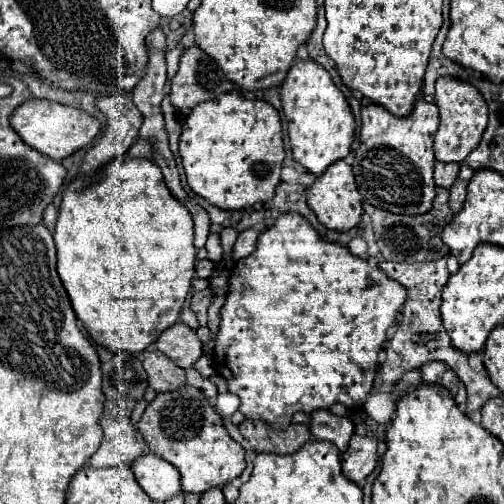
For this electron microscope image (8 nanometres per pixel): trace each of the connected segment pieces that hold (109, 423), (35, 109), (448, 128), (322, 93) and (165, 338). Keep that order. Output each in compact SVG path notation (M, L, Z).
M102 417L100 425L104 439L100 443L100 449L90 457L92 467L112 467L112 465L130 467L130 463L148 453L144 437L130 419Z
M28 99L20 103L10 115L12 129L22 137L26 145L32 145L36 151L52 157L54 161L62 161L64 157L72 155L74 151L86 147L98 133L100 123L98 119L90 117L86 111L48 101L48 99Z
M444 77L436 81L434 97L440 111L440 127L434 135L434 155L438 161L444 161L444 163L450 163L450 161L462 163L466 155L480 143L480 137L486 129L486 123L488 123L486 101L474 85L452 77Z
M294 59L282 87L280 101L288 119L288 137L294 151L294 159L306 167L306 171L320 175L324 169L344 159L354 141L354 115L340 89L336 89L330 73L314 59Z
M182 321L168 327L158 337L154 347L162 351L168 359L172 359L182 369L194 367L194 363L202 357L202 341L196 337L194 329L190 329Z

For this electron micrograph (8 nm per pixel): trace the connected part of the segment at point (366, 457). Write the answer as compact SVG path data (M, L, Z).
M352 435L348 449L342 453L342 473L346 479L360 483L362 479L366 479L378 461L378 447L376 441L370 437L362 437L362 435Z

